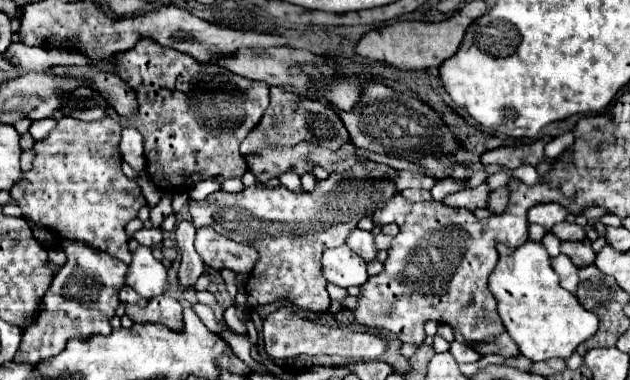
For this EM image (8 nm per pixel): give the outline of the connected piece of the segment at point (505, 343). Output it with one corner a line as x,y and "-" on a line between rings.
504,331
502,335
498,336
492,343
475,343
470,342
470,347
482,355
499,354
505,358
516,357
520,355
520,351
516,343
510,335

